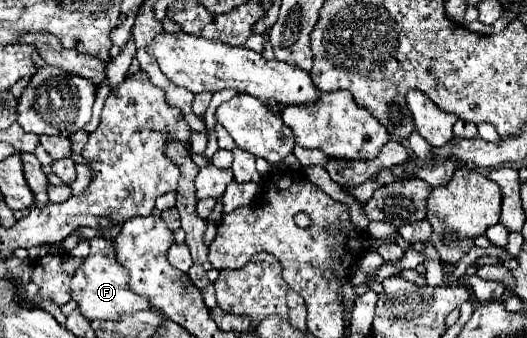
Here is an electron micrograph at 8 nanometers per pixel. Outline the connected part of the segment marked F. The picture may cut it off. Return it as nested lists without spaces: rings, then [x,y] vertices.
[[[94,237],[90,239],[90,255],[84,259],[80,269],[72,277],[72,299],[78,303],[78,309],[88,321],[94,321],[94,319],[118,321],[118,317],[124,313],[150,309],[150,301],[146,301],[142,295],[136,295],[128,287],[126,277],[128,277],[126,269],[122,269],[122,265],[118,265],[114,259],[112,241]]]

